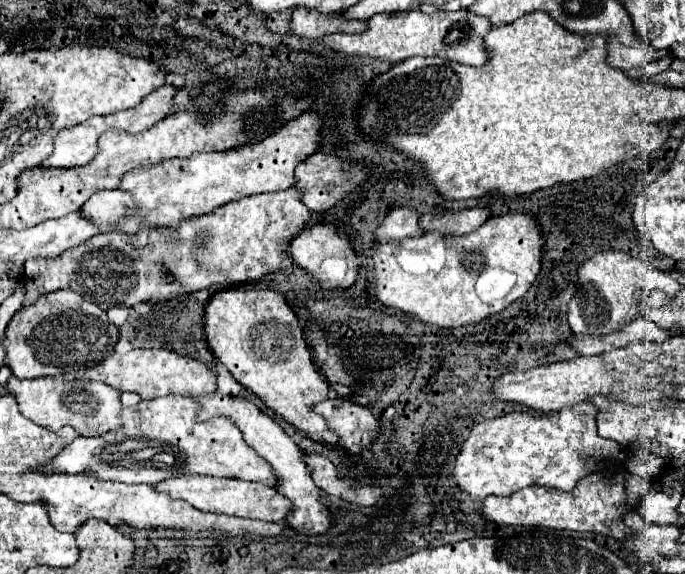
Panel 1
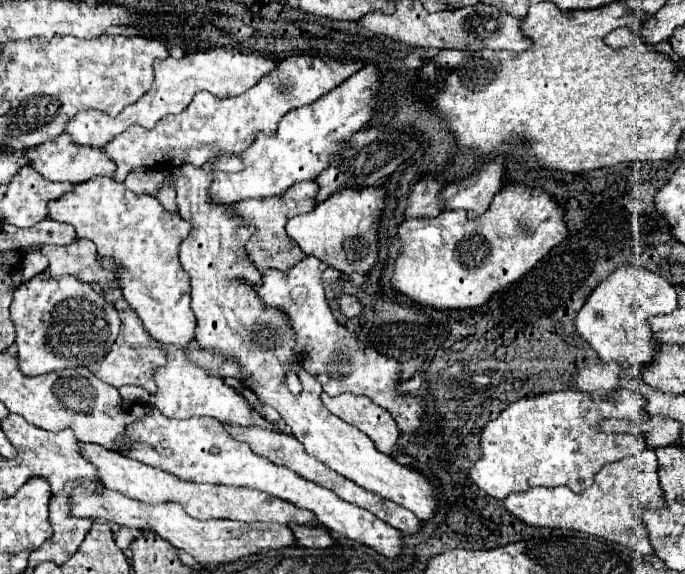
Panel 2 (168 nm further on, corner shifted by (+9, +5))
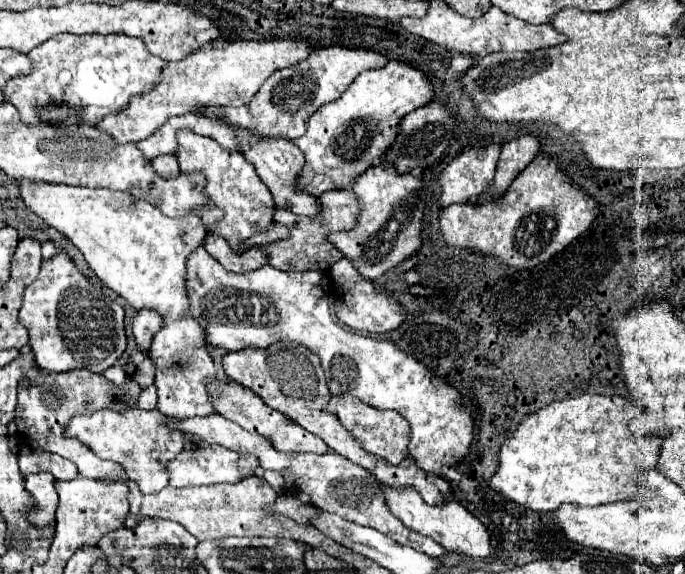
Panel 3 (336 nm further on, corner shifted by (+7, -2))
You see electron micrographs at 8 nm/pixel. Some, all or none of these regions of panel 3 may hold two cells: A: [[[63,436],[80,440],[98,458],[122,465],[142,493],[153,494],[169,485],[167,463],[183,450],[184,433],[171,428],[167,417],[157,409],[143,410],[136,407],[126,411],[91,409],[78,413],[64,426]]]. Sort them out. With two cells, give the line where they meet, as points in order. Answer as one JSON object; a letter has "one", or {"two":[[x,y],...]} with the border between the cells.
{"A":"one"}

